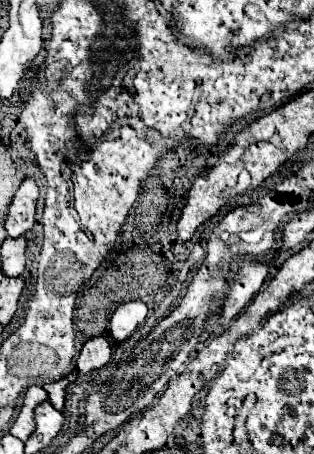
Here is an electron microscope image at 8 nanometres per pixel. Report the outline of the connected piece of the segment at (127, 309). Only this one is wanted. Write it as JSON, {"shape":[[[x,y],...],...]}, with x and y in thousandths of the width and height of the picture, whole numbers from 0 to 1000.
{"shape":[[[446,661],[389,667],[350,703],[350,738],[369,751],[395,751],[471,694],[471,676]]]}

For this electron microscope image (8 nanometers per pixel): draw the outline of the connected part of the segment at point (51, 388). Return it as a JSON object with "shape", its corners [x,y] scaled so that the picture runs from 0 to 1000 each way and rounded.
{"shape":[[[229,826],[223,830],[204,830],[191,839],[172,839],[172,844],[153,844],[140,848],[146,866],[153,866],[153,883],[185,901],[185,905],[204,905],[204,879],[210,879],[210,852],[223,848],[229,839]]]}

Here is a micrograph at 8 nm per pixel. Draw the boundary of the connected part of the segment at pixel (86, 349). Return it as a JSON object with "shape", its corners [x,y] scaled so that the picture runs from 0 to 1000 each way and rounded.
{"shape":[[[293,742],[293,747],[280,747],[261,760],[261,773],[255,773],[248,795],[242,795],[248,817],[255,817],[255,804],[261,808],[299,808],[299,804],[318,808],[318,804],[331,804],[331,795],[350,791],[350,773],[357,773],[344,764],[350,764],[350,751],[338,742]]]}

